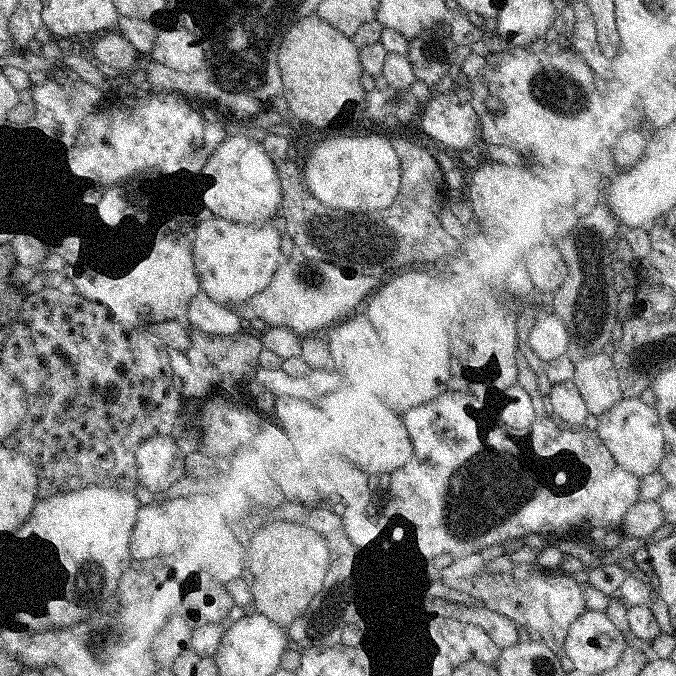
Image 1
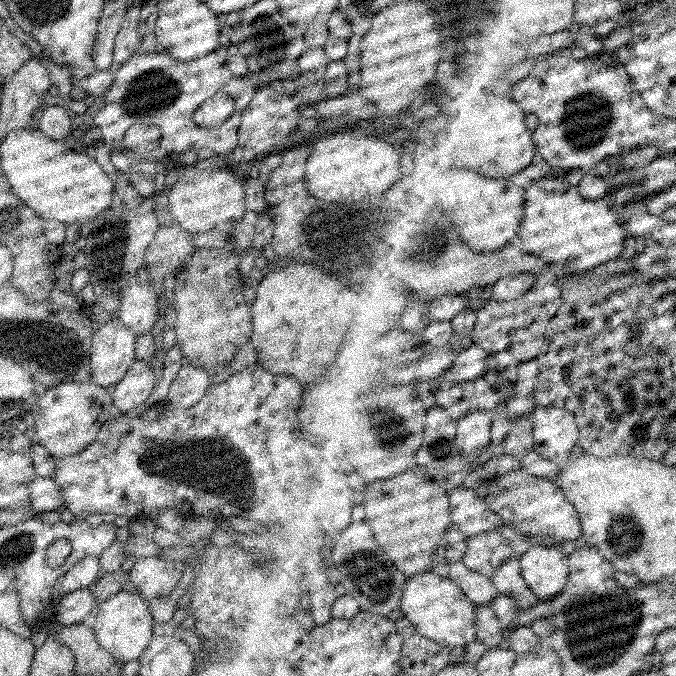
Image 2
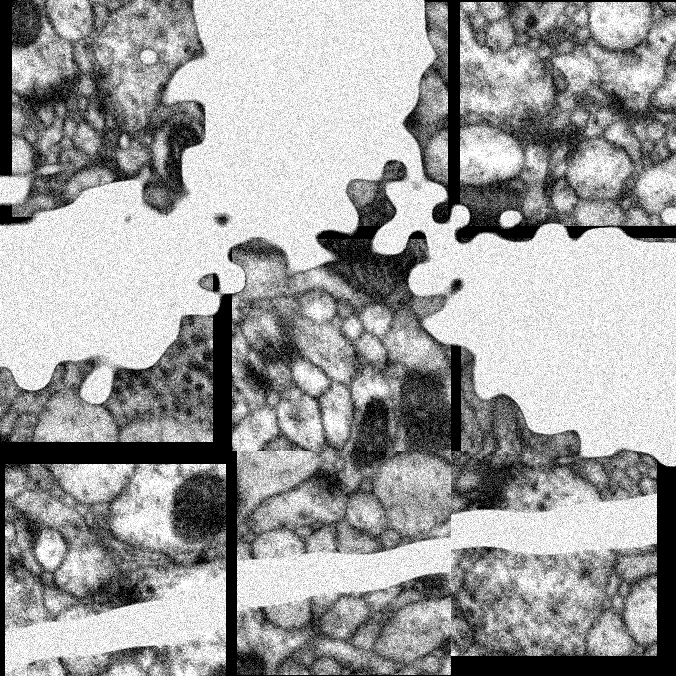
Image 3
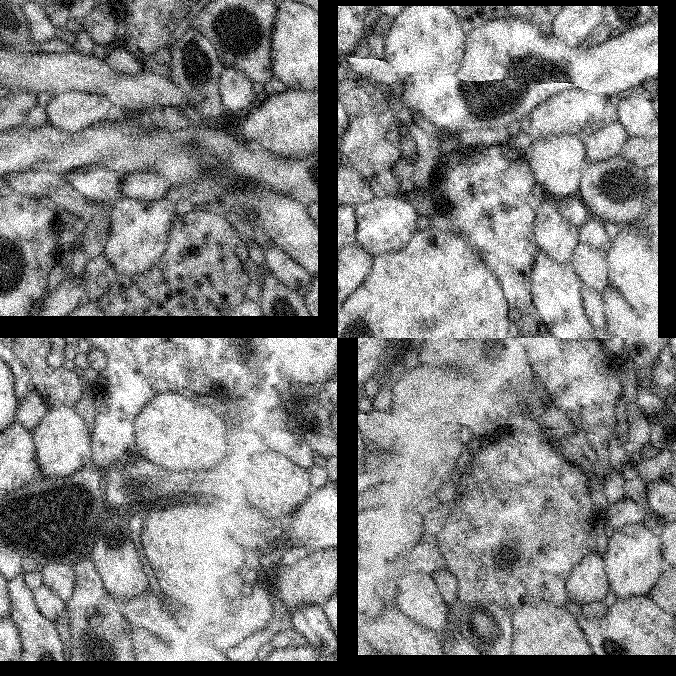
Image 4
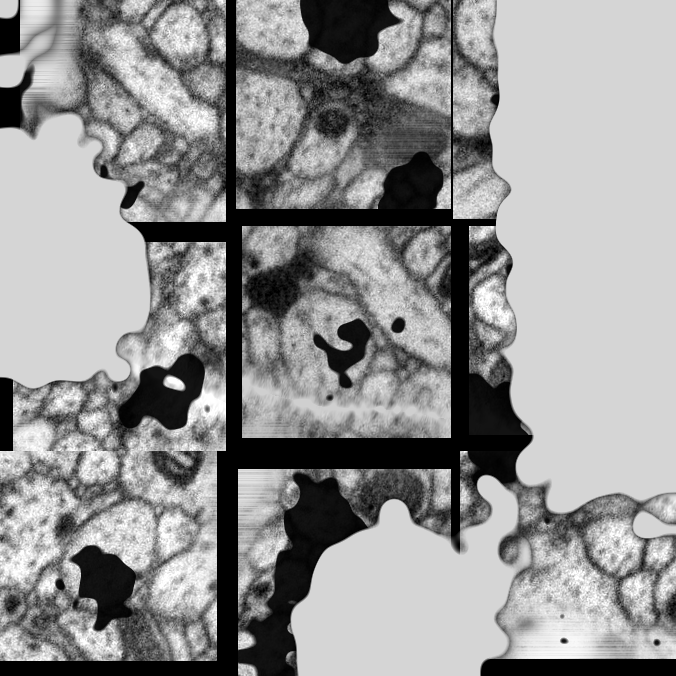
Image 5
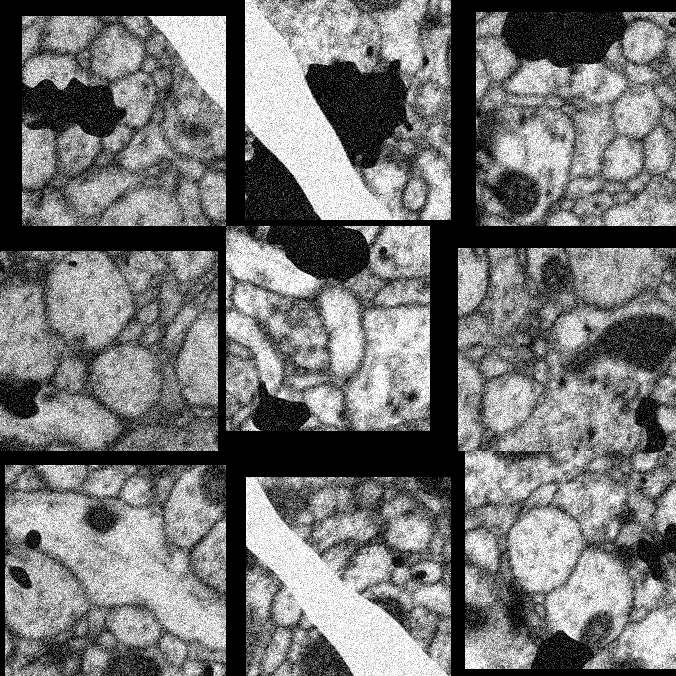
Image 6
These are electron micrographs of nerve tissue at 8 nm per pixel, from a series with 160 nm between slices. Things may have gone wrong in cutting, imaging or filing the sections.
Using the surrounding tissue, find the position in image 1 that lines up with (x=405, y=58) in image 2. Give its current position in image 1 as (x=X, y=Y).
(x=304, y=64)

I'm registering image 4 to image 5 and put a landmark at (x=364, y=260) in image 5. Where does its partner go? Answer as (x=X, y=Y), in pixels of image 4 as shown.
(x=62, y=649)

